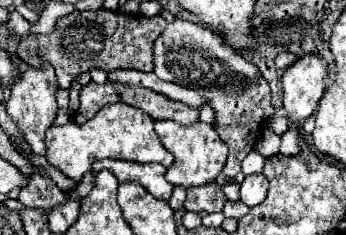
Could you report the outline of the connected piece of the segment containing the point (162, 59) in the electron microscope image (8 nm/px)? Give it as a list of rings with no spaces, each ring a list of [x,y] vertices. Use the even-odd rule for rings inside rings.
[[[175,19],[165,27],[165,31],[155,39],[155,75],[163,81],[177,83],[181,87],[195,89],[205,95],[205,101],[215,111],[215,131],[221,141],[229,147],[227,163],[223,175],[235,177],[241,171],[241,161],[249,151],[253,151],[259,131],[267,117],[275,113],[271,105],[269,83],[261,77],[259,69],[233,51],[223,37],[207,27]]]

